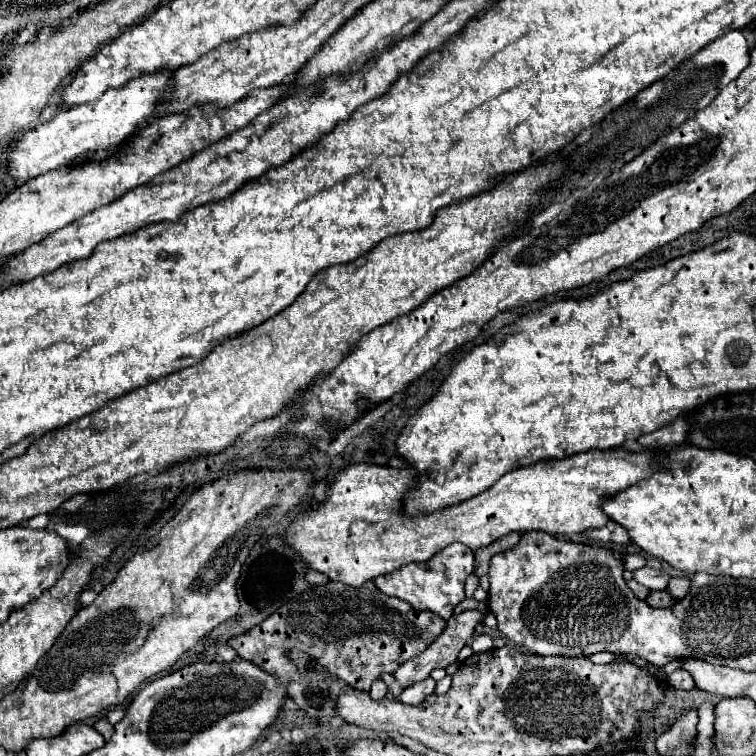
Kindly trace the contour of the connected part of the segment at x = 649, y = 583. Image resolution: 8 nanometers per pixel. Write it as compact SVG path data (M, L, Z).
M642 566L638 570L632 572L634 574L634 580L650 590L664 590L666 584L668 584L668 574L666 572L658 572L658 570L652 570L648 566Z

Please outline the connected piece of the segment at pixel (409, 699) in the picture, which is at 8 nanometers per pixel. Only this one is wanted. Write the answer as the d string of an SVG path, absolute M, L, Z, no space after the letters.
M432 678L424 680L424 682L418 682L418 684L412 684L410 688L406 688L398 696L398 700L404 702L404 704L408 704L408 706L418 706L418 704L424 702L426 696L430 696L434 692L434 686L436 686L436 682Z

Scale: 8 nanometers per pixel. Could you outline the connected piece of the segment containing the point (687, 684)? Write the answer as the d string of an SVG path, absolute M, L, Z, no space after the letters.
M676 670L676 672L668 674L666 682L672 684L674 688L678 688L678 690L692 690L694 688L694 680L686 670Z

